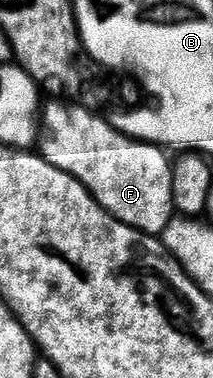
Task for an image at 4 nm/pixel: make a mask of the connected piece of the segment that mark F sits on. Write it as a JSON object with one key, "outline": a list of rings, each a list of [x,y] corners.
{"outline":[[[45,102],[38,119],[38,153],[50,165],[70,173],[118,221],[147,235],[163,236],[174,217],[173,164],[155,143],[141,143],[113,129],[109,120],[79,103]]]}

